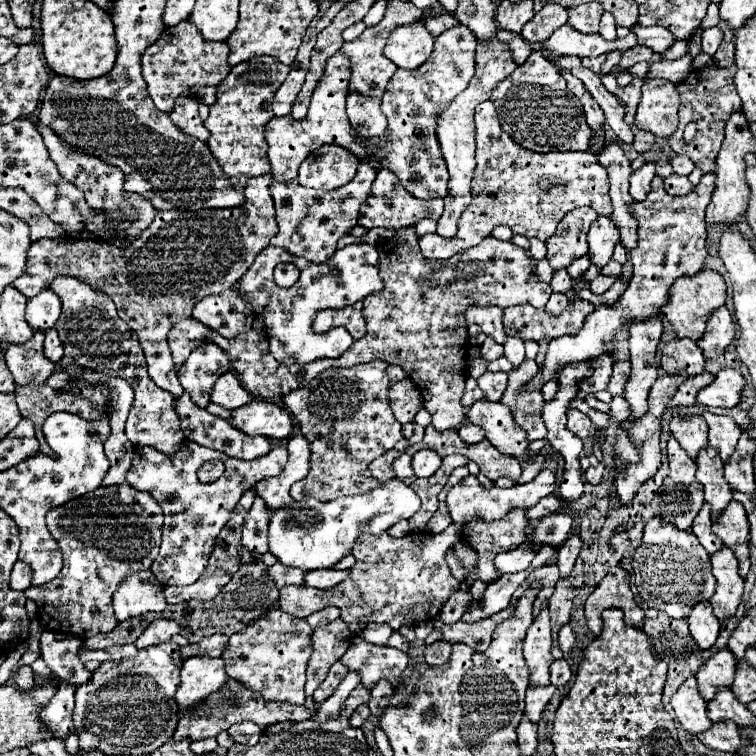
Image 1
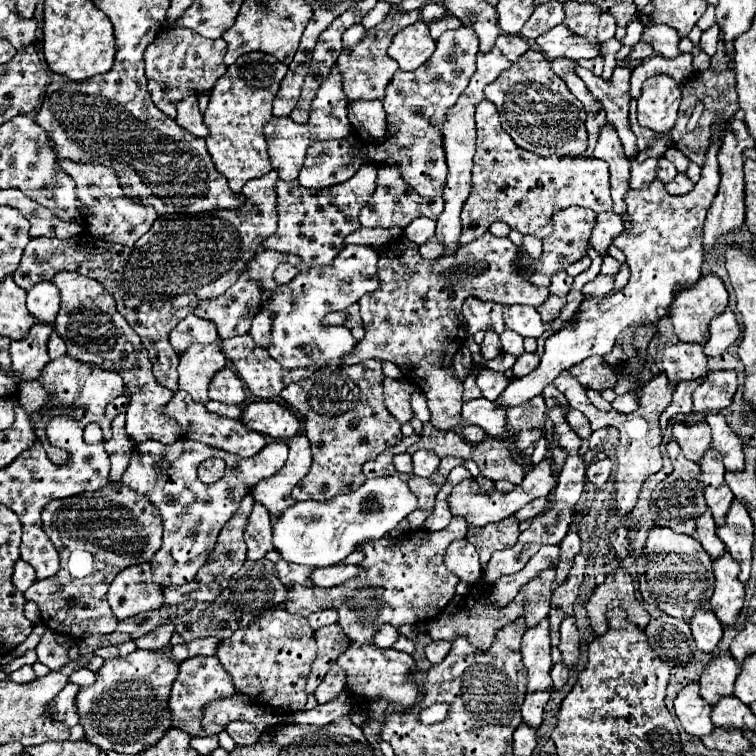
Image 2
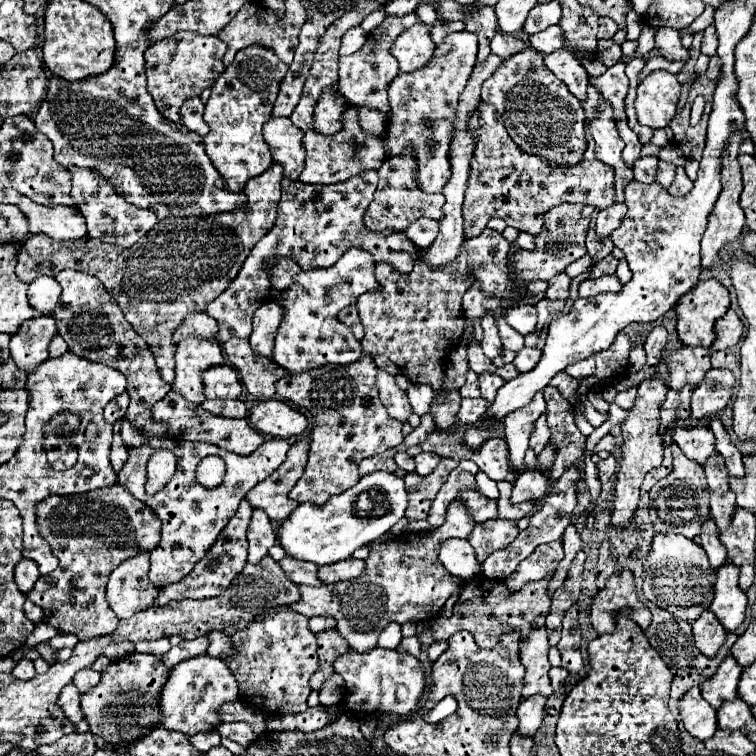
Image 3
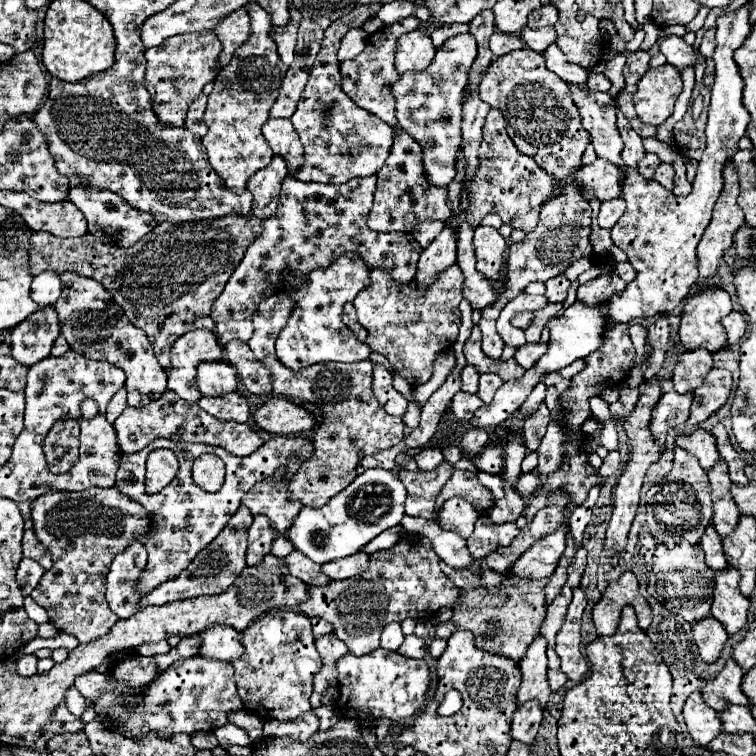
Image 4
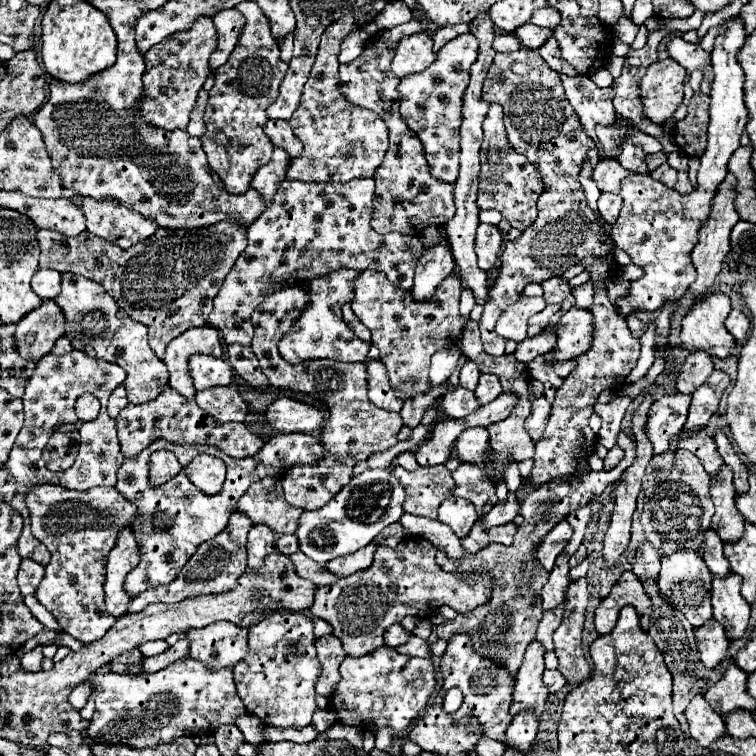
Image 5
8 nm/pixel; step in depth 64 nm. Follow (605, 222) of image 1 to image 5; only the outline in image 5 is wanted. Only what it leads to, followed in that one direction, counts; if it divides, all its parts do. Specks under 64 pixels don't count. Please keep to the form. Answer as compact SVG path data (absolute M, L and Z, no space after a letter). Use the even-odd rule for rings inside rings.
M602 192L600 198L598 198L598 212L600 216L606 220L606 222L616 222L618 218L618 212L620 212L620 206L622 206L622 198L618 194L608 194L608 192Z

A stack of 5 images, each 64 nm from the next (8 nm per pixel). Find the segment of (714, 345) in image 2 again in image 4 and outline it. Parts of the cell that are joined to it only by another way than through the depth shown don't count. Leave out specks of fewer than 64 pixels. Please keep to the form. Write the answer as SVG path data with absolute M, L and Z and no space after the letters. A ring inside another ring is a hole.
M730 312L724 320L722 320L722 326L726 328L726 334L728 334L728 344L736 344L744 334L746 334L746 320L740 312Z

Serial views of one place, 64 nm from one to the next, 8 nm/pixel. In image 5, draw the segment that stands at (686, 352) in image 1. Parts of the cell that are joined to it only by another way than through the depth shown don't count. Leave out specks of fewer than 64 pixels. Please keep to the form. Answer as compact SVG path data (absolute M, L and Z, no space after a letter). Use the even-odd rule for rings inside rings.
M694 352L690 354L680 372L676 374L676 386L678 386L678 392L682 394L692 394L696 388L700 388L708 376L712 374L714 366L712 366L712 358L706 354L706 352Z

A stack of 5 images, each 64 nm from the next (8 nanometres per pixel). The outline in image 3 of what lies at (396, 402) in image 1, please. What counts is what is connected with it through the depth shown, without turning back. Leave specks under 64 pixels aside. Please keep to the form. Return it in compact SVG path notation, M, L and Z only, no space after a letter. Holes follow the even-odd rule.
M380 368L376 374L376 386L388 414L400 422L406 422L408 416L412 414L412 408L408 408L408 396L396 386L394 376L390 376L386 370Z

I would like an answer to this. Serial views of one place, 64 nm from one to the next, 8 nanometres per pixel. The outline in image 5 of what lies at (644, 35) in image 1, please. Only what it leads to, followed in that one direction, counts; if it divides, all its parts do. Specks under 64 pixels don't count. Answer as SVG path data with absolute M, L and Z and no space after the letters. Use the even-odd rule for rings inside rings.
M674 36L666 48L668 48L670 58L674 58L688 72L694 72L694 70L706 72L712 68L710 52L704 52L704 48L700 48L700 44L690 44L690 42L682 40L680 36Z

